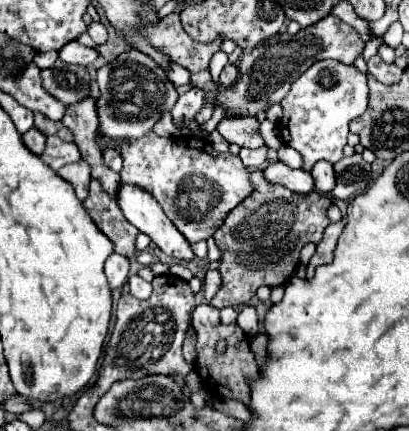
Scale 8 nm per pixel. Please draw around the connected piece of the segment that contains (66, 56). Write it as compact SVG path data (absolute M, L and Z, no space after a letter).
M77 41L67 43L67 45L59 51L59 59L63 59L65 63L75 63L75 65L91 65L97 57L99 57L97 49L83 47L83 45L79 45Z

